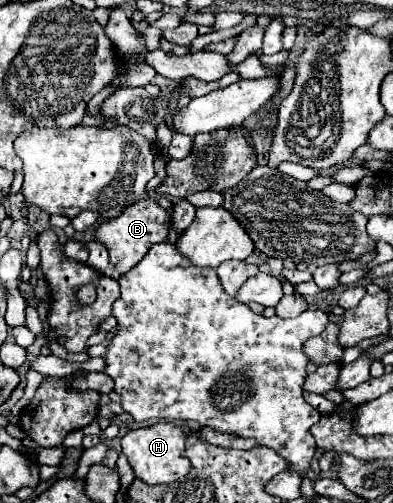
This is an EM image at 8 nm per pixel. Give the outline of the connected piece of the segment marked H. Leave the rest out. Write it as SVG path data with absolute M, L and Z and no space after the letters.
M157 422L147 428L131 430L123 436L123 454L135 470L135 476L147 484L173 484L191 470L191 462L185 458L185 430L175 422Z

